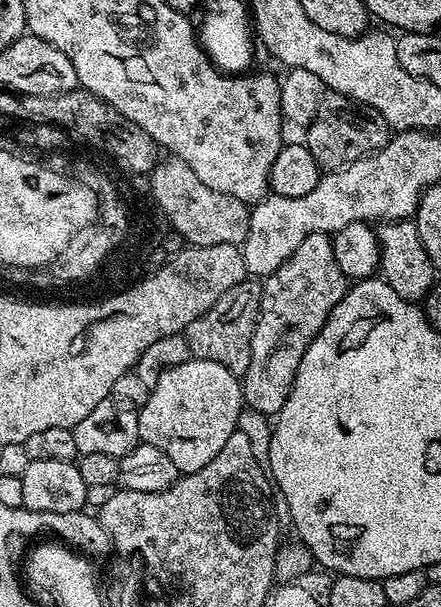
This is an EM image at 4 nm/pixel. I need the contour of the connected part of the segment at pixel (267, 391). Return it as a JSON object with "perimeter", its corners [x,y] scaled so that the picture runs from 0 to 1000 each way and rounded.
{"perimeter":[[[730,382],[694,389],[655,425],[596,460],[590,519],[567,560],[567,600],[549,618],[549,656],[569,674],[601,685],[635,680],[694,573],[791,474],[794,460],[766,442],[766,428],[757,428],[751,390]]]}

